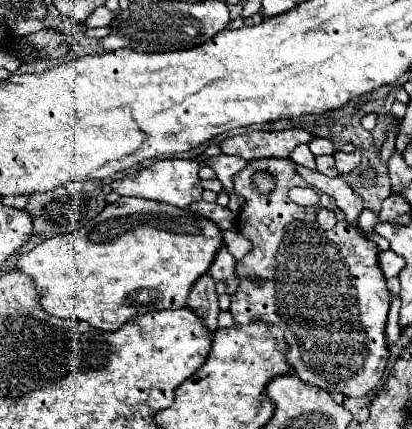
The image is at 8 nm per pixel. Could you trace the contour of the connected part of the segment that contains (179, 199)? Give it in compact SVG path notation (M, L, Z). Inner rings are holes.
M198 157L198 159L160 159L146 169L140 169L120 181L114 181L112 189L120 195L126 195L126 197L144 197L144 199L154 199L154 201L162 201L162 203L170 203L174 207L186 209L190 203L202 199L202 185L200 185L200 177L198 177L198 167L202 161L206 161L206 159L204 157Z

